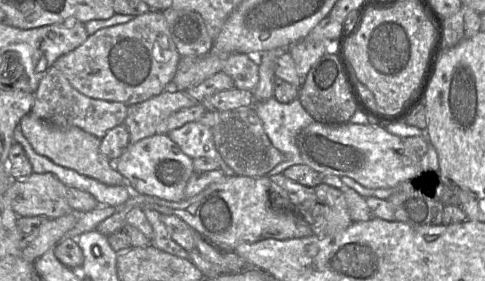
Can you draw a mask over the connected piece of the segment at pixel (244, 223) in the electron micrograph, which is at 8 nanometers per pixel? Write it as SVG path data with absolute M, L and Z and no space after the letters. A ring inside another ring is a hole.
M227 174L224 180L212 183L197 195L181 201L167 201L132 192L131 197L121 205L121 209L100 222L95 230L107 237L123 230L129 211L139 207L177 216L219 246L232 250L242 243L253 243L268 238L286 240L313 235L311 226L301 215L277 209L271 204L270 187L271 181L267 175L250 177Z

